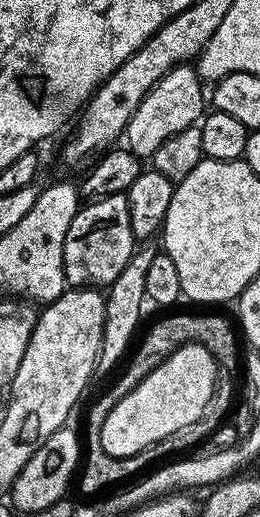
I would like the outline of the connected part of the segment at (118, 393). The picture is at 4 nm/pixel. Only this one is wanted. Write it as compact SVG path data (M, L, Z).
M217 310L177 311L161 314L161 317L145 333L143 333L144 331L140 333L139 339L132 345L127 359L116 369L115 375L105 385L110 384L102 390L101 396L94 398L93 405L89 408L89 417L85 420L83 444L93 444L93 436L101 436L103 422L107 422L107 414L111 414L111 410L115 410L117 403L127 394L131 394L131 390L135 390L135 386L139 386L139 382L143 382L143 378L147 378L147 374L151 374L151 370L155 370L157 365L162 364L172 352L187 346L191 341L194 344L202 344L222 369L233 368L236 364L238 367L237 336L239 340L239 332L232 319L229 321L227 317L220 316L217 313L220 311Z

